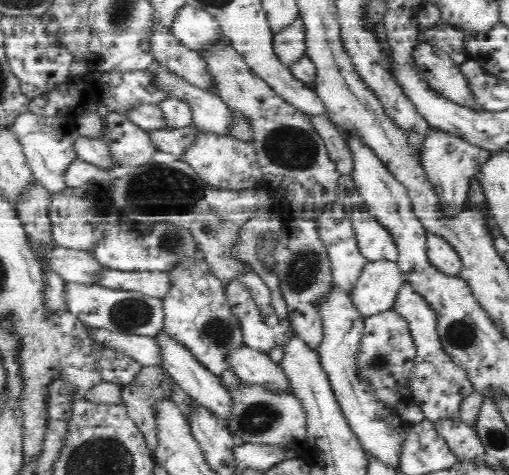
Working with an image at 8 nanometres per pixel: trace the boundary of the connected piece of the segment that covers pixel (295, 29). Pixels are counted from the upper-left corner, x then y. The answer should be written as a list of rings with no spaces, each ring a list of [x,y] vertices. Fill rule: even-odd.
[[[297,16],[289,25],[274,35],[274,50],[282,62],[288,64],[305,55],[306,25],[302,16]]]

